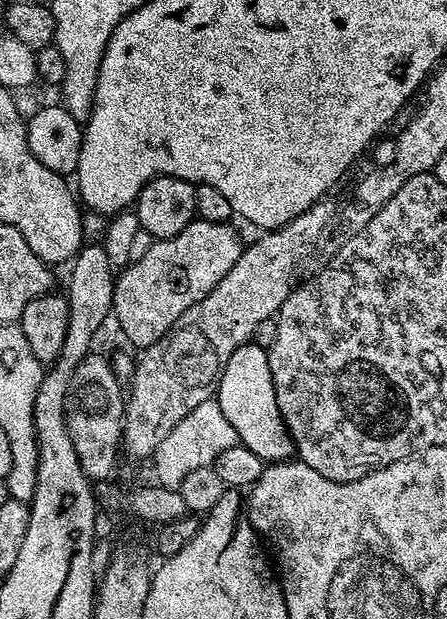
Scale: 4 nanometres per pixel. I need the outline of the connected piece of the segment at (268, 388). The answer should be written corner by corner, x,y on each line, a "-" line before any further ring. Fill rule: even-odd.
249,343
234,351
218,386
218,400
222,413
237,431
239,444
266,463
287,461
294,453
292,437
288,434
282,415
278,411
272,372
268,366
268,349
256,344

